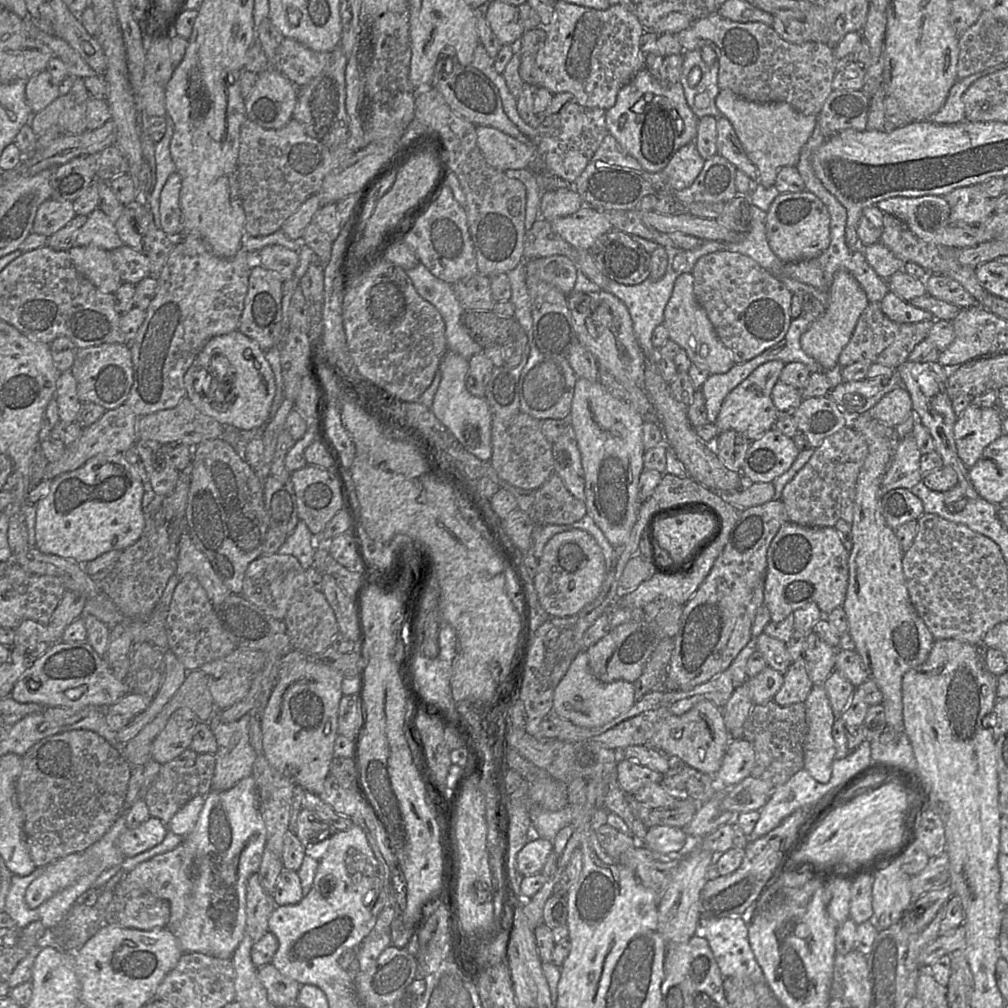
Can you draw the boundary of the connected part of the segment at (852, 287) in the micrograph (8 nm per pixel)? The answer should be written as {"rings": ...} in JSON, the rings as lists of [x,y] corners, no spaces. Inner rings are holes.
{"rings":[[[840,270],[834,275],[828,295],[828,303],[824,313],[811,324],[800,338],[803,351],[817,361],[823,371],[838,365],[839,355],[850,341],[858,319],[869,303],[862,286],[846,270]]]}

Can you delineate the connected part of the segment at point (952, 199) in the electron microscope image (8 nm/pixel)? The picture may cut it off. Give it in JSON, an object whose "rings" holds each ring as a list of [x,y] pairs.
{"rings":[[[979,185],[956,188],[943,197],[950,206],[950,220],[955,225],[981,225],[995,213],[993,198],[988,197]]]}

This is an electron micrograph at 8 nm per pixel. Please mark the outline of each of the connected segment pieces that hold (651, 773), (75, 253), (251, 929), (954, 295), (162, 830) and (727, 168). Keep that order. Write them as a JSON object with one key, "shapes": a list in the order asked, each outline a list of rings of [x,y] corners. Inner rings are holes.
{"shapes":[[[[629,759],[619,760],[617,772],[619,785],[628,795],[633,795],[650,783],[660,784],[663,777],[663,774]]],[[[77,246],[68,253],[76,270],[101,292],[114,294],[123,283],[109,251],[96,246]]],[[[258,873],[252,874],[247,881],[245,933],[253,942],[268,932],[268,920],[275,907],[272,895],[262,887]]],[[[928,274],[925,279],[927,293],[934,298],[954,304],[960,308],[978,305],[976,298],[956,280],[941,275]]],[[[150,817],[137,828],[126,827],[119,836],[119,847],[125,858],[134,857],[160,844],[168,831],[167,824]]],[[[717,153],[705,160],[703,169],[690,187],[673,191],[673,196],[682,207],[693,202],[728,202],[738,194],[736,171],[731,162]]]]}

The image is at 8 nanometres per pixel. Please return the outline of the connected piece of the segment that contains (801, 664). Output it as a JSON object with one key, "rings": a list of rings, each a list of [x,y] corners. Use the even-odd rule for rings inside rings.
{"rings":[[[804,656],[793,661],[783,674],[783,684],[773,697],[780,706],[805,702],[813,683],[808,677]]]}

